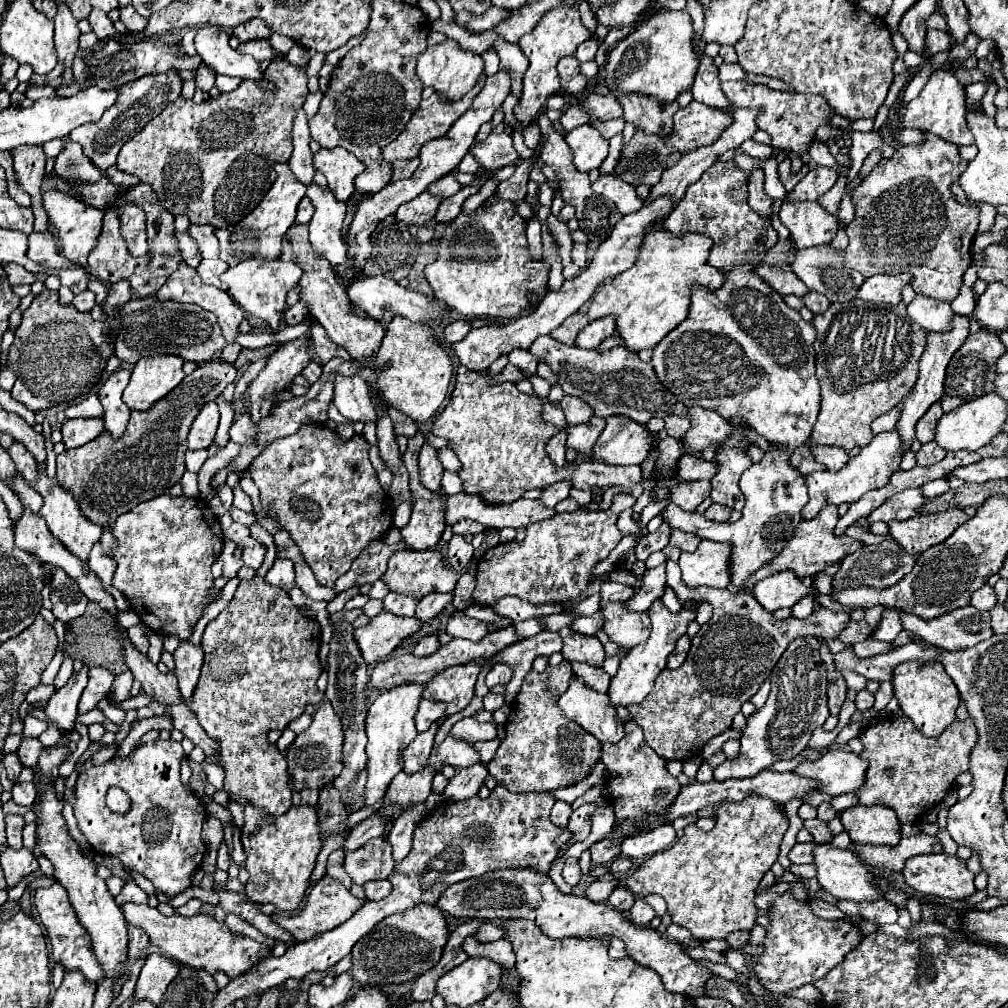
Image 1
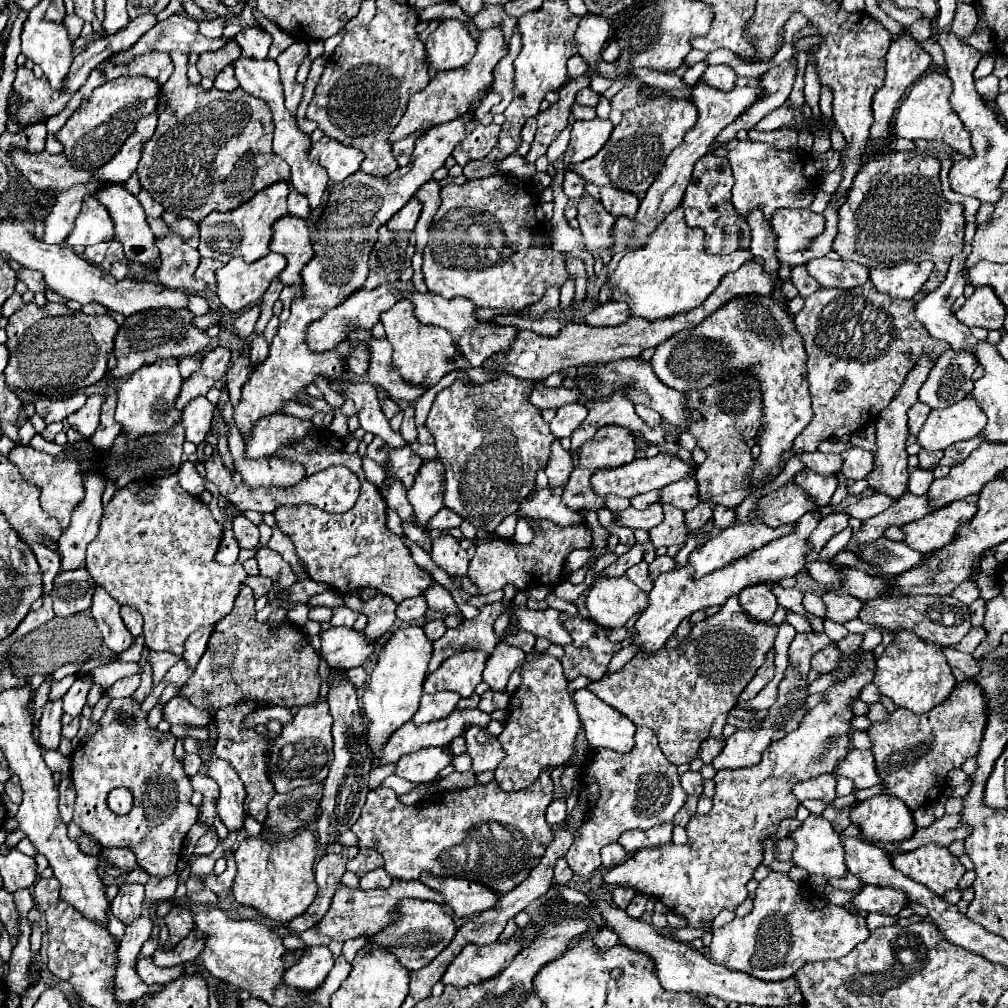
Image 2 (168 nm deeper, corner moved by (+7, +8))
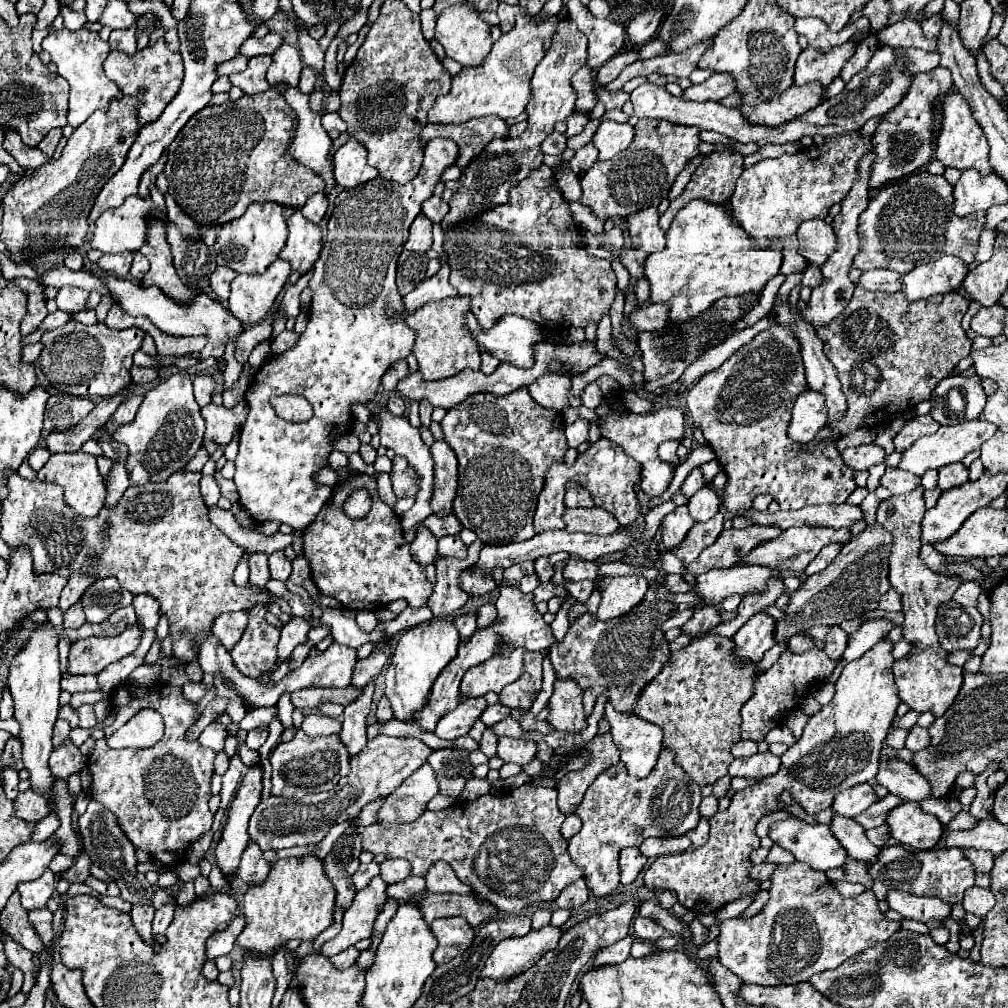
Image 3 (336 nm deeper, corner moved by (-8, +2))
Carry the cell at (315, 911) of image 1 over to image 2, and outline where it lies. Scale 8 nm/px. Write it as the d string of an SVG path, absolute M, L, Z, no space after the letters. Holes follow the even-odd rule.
M394 880L390 888L378 888L378 890L362 890L362 888L348 888L342 882L338 882L336 894L332 898L330 910L324 914L324 918L320 922L316 922L316 926L312 926L318 934L324 934L332 940L348 940L348 938L356 938L356 936L370 936L376 930L384 928L386 924L390 924L392 918L392 910L396 908L396 904L404 898L418 898L418 900L434 900L438 904L444 904L444 900L440 898L440 894L436 894L434 890L430 890L428 886L424 886L420 880Z

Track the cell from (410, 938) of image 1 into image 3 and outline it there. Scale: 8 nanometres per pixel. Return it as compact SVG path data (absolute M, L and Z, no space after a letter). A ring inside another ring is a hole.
M463 918L435 920L435 924L431 924L431 930L439 940L439 946L433 954L433 960L437 964L449 962L451 958L463 954L473 944L473 938L475 938L473 928Z

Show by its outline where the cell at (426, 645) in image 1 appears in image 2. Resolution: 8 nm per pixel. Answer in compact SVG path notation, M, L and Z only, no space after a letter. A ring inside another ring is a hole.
M436 618L436 620L432 620L432 622L426 622L426 624L424 624L426 638L428 638L428 640L432 640L432 642L436 642L438 638L442 638L444 630L446 630L446 626L444 626L444 620L442 620L442 618Z

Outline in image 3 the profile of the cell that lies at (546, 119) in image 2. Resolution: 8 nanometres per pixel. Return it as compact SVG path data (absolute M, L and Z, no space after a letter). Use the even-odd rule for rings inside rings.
M707 38L707 40L701 40L699 44L695 44L695 48L689 48L687 52L681 52L681 54L667 54L667 56L655 56L655 58L649 58L649 60L639 60L631 66L627 66L623 70L623 76L619 76L619 80L613 80L607 88L609 90L621 90L623 84L635 76L649 76L653 72L659 72L659 74L673 74L677 78L687 78L699 64L699 60L703 58L703 52L707 52L711 48L713 40Z

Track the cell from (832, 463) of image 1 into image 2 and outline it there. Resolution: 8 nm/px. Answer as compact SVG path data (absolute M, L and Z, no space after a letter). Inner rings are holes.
M848 448L842 454L842 474L846 478L866 478L868 470L872 470L872 452L862 448Z

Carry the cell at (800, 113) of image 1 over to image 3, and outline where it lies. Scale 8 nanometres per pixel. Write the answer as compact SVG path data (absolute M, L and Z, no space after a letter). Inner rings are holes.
M713 74L703 84L685 88L681 96L685 100L721 100L721 98L729 96L731 92L735 92L735 82L731 80L731 76Z

